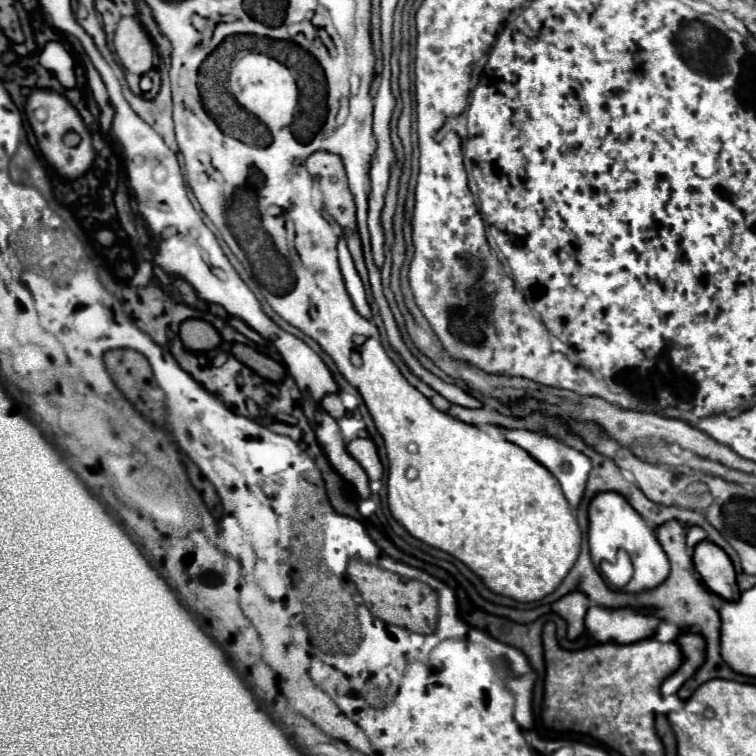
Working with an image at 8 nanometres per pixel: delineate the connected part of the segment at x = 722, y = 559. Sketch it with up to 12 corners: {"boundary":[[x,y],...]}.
{"boundary":[[703,539],[693,547],[701,581],[727,601],[739,597],[727,553]]}

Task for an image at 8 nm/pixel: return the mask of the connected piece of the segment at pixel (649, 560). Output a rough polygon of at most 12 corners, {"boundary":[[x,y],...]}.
{"boundary":[[621,497],[589,503],[589,549],[599,567],[617,549],[635,573],[623,591],[653,589],[669,575],[655,531]]}

